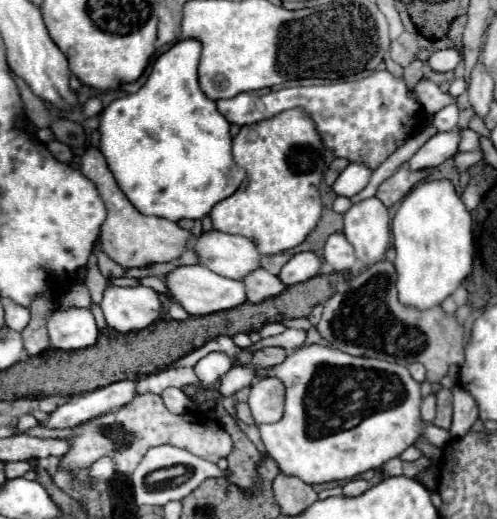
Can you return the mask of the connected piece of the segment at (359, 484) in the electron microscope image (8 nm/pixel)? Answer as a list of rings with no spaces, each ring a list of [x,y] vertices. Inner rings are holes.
[[[352,479],[352,481],[348,481],[348,483],[344,485],[342,491],[344,491],[346,497],[358,497],[358,495],[362,495],[368,487],[370,487],[368,481],[364,481],[364,479]]]

